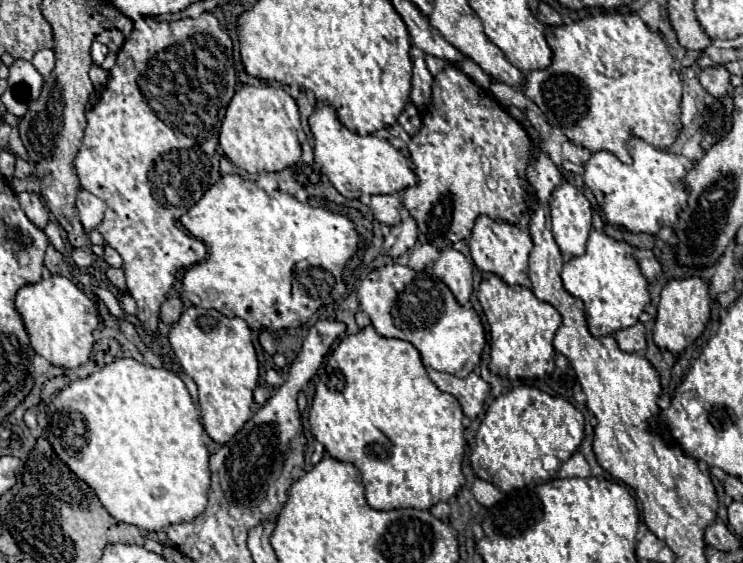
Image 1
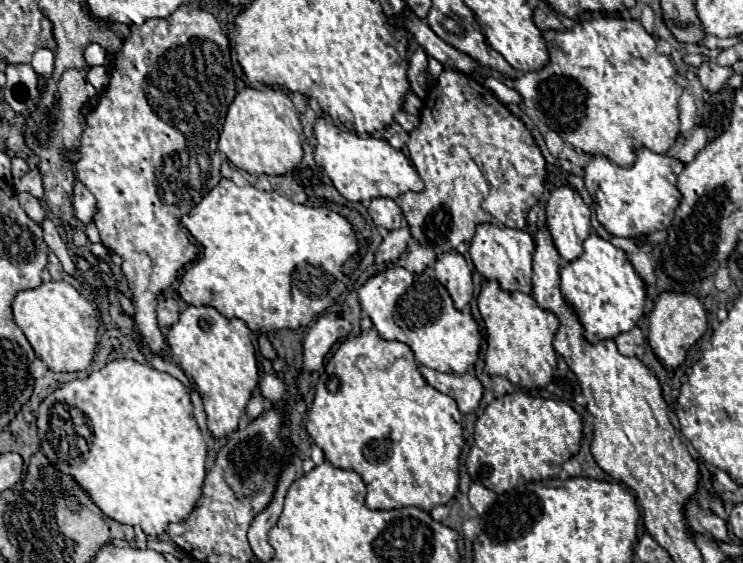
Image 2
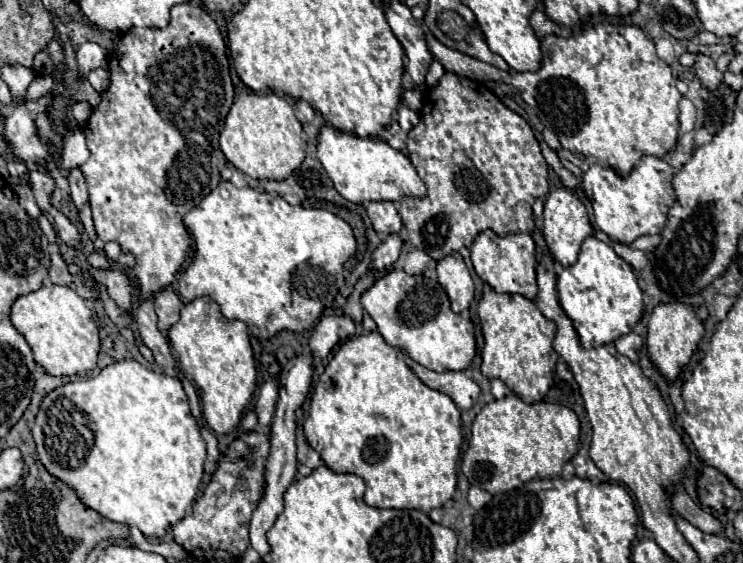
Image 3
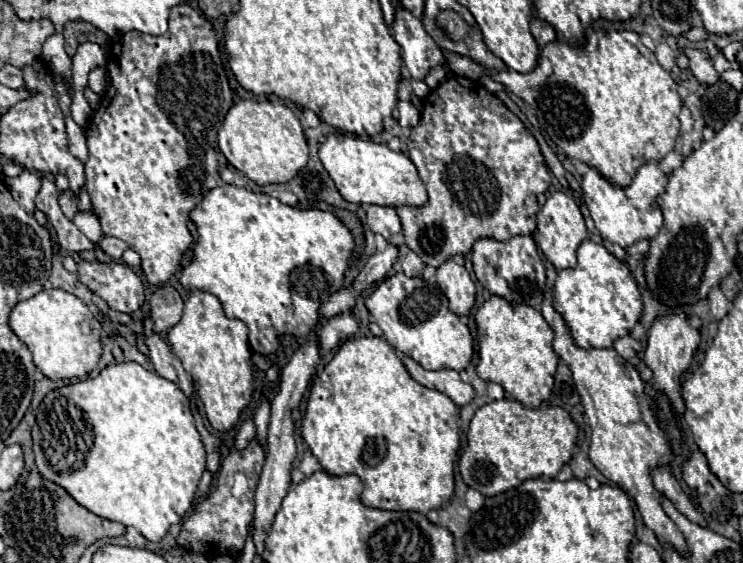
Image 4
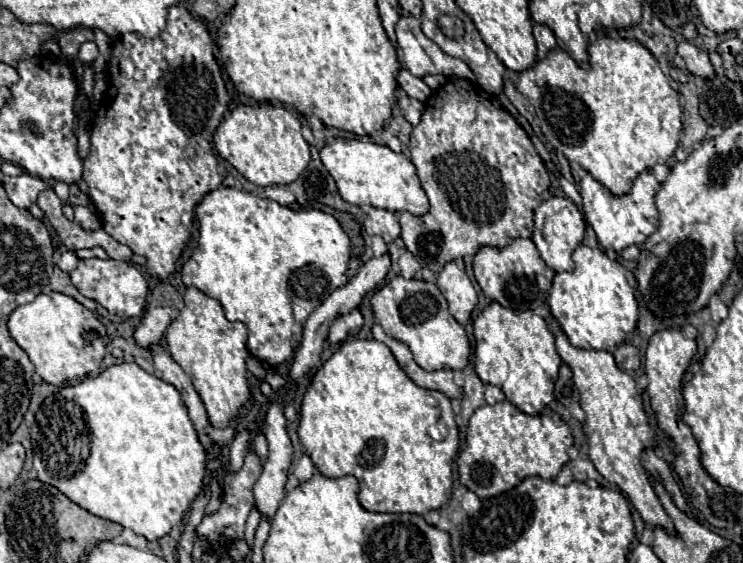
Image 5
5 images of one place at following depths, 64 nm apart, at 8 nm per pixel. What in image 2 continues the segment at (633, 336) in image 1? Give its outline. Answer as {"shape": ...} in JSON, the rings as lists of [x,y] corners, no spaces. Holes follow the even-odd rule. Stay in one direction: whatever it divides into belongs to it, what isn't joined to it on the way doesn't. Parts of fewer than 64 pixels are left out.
{"shape":[[[632,328],[632,332],[624,332],[614,338],[618,352],[624,356],[638,356],[640,348],[644,346],[644,334],[640,328]]]}

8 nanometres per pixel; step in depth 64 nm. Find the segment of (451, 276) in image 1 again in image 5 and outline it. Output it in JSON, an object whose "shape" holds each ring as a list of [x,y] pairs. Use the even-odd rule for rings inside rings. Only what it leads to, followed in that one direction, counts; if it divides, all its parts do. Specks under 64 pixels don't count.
{"shape":[[[448,262],[438,274],[438,288],[450,304],[450,314],[458,324],[466,324],[478,304],[478,294],[466,272],[456,262]]]}

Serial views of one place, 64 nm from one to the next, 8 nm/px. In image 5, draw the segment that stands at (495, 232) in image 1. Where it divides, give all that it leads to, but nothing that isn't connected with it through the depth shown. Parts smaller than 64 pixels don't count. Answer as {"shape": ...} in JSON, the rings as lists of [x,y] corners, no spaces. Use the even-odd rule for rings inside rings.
{"shape":[[[514,240],[502,250],[496,248],[480,248],[474,256],[474,276],[480,284],[484,296],[498,302],[504,308],[512,310],[532,310],[546,316],[546,292],[550,292],[550,280],[546,276],[544,262],[536,256],[536,246],[532,240]]]}

